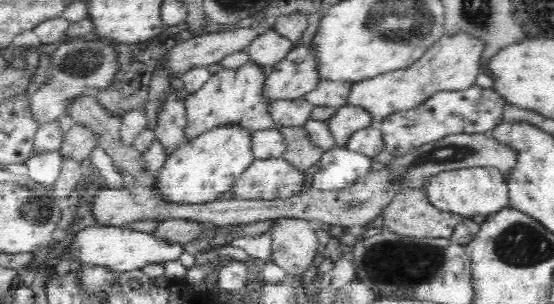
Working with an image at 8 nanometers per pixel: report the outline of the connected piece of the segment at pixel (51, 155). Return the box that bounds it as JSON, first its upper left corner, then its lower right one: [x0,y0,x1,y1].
[27,149,64,187]

